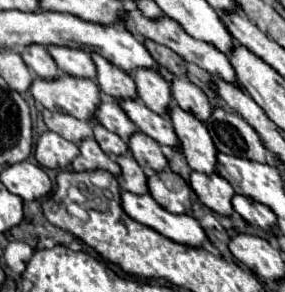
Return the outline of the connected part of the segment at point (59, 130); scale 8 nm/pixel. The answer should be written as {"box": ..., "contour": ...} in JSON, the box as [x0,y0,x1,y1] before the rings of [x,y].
{"box":[43,109,93,143],"contour":[[[43,109],[43,121],[49,127],[49,131],[55,131],[57,135],[61,135],[67,141],[79,143],[81,139],[93,137],[93,121],[83,121],[83,119],[75,119],[71,115],[65,113],[53,113],[49,109]]]}

